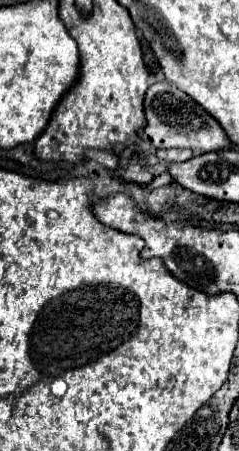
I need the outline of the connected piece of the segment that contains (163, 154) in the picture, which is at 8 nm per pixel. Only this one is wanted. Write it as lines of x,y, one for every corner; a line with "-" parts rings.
160,149
156,153
158,159
162,161
168,161
168,163
180,163
180,161
186,161
190,159
194,153
190,149

